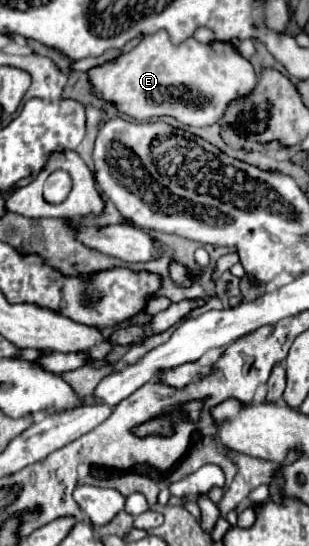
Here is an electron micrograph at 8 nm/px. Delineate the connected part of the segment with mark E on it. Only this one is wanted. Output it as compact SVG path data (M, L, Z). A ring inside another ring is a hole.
M166 31L144 37L130 53L122 55L114 63L106 63L106 65L90 69L88 75L90 75L90 81L96 93L102 99L112 101L114 105L118 105L122 113L138 121L148 121L150 117L170 115L170 117L176 117L184 125L196 125L196 127L206 127L206 125L216 123L220 119L220 113L224 113L224 105L228 105L228 101L250 93L256 85L254 67L230 43L214 41L214 43L204 45L204 43L198 43L194 37L190 37L188 41L176 47L170 41Z

